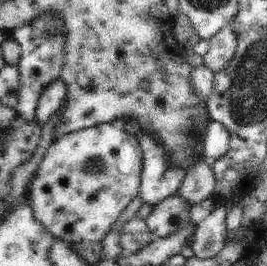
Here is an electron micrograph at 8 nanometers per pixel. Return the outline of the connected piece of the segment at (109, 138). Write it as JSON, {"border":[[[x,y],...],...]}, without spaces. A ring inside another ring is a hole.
{"border":[[[103,123],[97,126],[84,128],[83,130],[78,130],[77,132],[72,132],[71,134],[67,134],[67,136],[57,138],[57,140],[54,140],[49,146],[47,154],[45,154],[41,164],[39,164],[38,169],[34,172],[30,183],[28,184],[25,199],[30,203],[35,218],[37,218],[37,220],[39,220],[41,224],[51,232],[52,236],[55,236],[55,238],[73,244],[77,244],[77,242],[101,242],[105,236],[107,236],[113,223],[119,218],[119,214],[121,214],[121,212],[129,206],[129,202],[139,194],[143,157],[143,150],[136,146],[129,132],[126,132],[120,125]]]}

